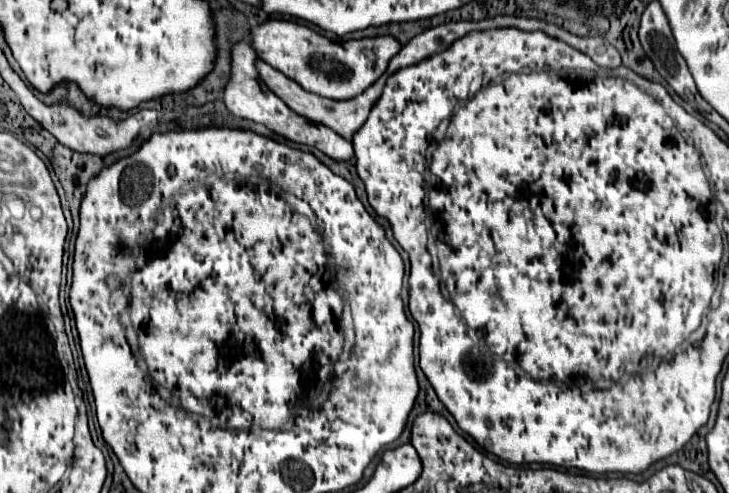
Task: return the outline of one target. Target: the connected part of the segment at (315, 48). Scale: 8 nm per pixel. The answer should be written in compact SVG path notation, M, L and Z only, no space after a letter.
M267 21L255 27L253 47L265 63L297 81L303 89L329 99L351 99L363 93L385 73L391 57L401 49L399 41L391 35L333 43L325 35L295 21Z

